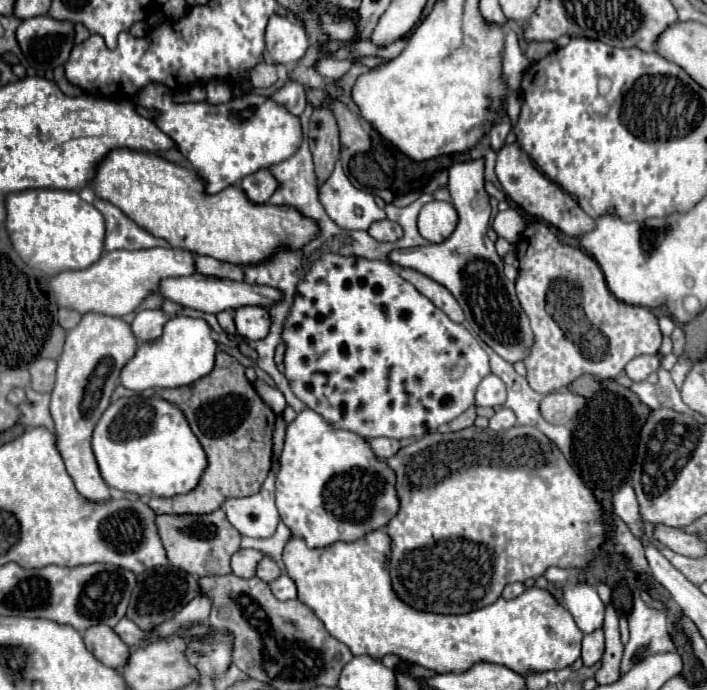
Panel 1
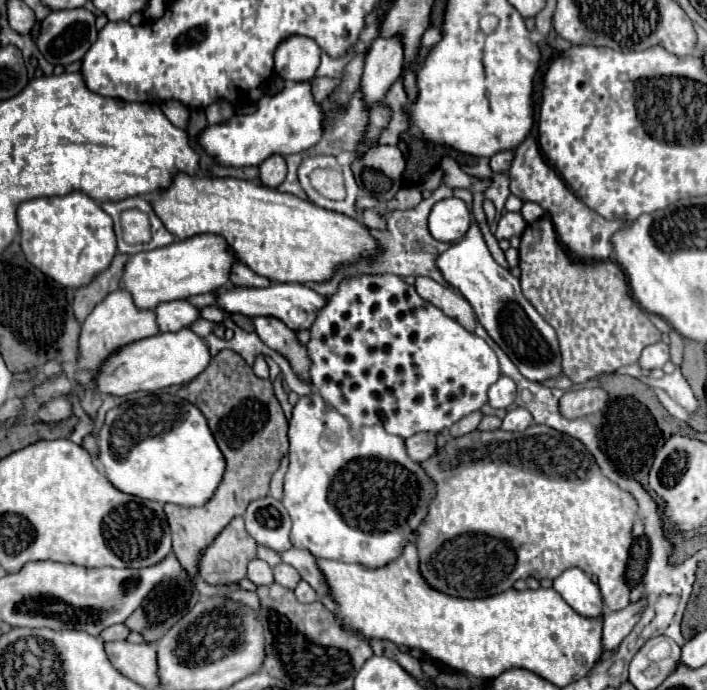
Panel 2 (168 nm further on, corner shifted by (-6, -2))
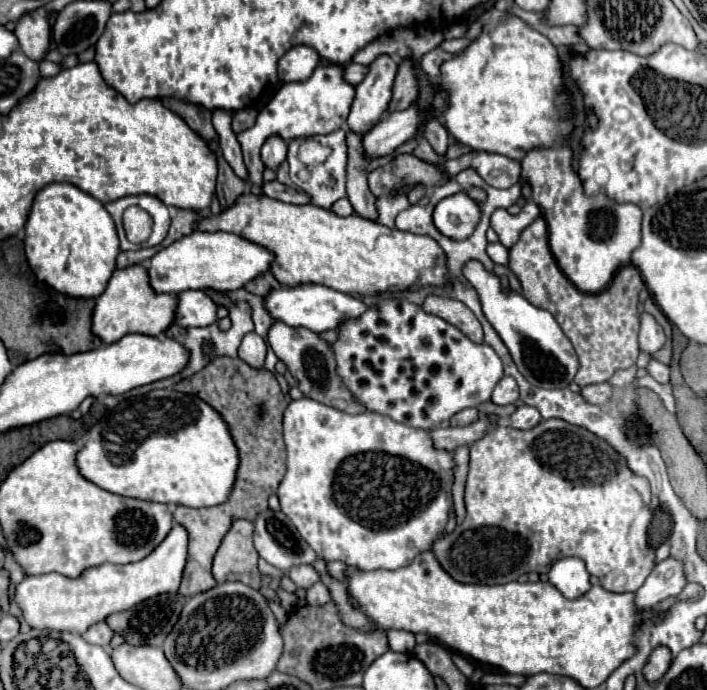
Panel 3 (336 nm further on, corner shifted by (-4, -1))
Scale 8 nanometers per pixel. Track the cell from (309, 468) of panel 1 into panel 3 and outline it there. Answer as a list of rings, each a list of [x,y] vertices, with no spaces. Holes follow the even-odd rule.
[[[303,397],[299,401],[291,401],[283,413],[283,437],[287,445],[287,473],[277,489],[277,497],[281,503],[281,511],[291,519],[291,523],[297,527],[301,537],[311,545],[311,549],[319,555],[323,561],[345,561],[347,565],[359,567],[361,571],[375,571],[375,569],[397,569],[411,565],[411,561],[419,555],[425,553],[433,547],[433,543],[445,535],[445,527],[449,521],[449,515],[453,511],[453,479],[455,479],[455,459],[453,453],[447,449],[437,449],[431,441],[431,431],[429,429],[415,429],[407,427],[403,423],[393,421],[387,415],[381,413],[359,413],[359,415],[349,415],[339,409],[331,409],[319,401],[313,401],[309,397]]]

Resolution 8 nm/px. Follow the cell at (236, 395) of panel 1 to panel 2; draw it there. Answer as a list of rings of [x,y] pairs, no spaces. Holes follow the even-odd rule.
[[[221,350],[205,372],[179,388],[177,396],[193,402],[193,406],[203,412],[227,462],[221,486],[217,486],[213,498],[205,506],[185,508],[165,504],[165,514],[169,518],[173,536],[173,554],[177,554],[187,572],[197,574],[199,552],[213,542],[213,538],[231,522],[231,518],[243,516],[249,502],[267,496],[271,474],[277,470],[281,456],[289,448],[287,420],[273,394],[271,380],[257,378],[251,366],[247,366],[247,362],[231,350]]]

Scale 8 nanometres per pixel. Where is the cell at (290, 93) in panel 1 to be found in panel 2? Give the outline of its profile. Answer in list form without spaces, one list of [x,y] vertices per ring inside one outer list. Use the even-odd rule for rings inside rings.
[[[313,78],[311,80],[311,92],[313,92],[313,98],[315,98],[315,102],[319,104],[321,100],[325,100],[333,90],[335,90],[335,86],[339,84],[339,80],[337,78]]]

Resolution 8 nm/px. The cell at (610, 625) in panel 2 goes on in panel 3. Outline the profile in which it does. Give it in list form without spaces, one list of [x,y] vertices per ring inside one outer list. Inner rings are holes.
[[[669,557],[657,563],[657,567],[651,571],[651,575],[645,579],[643,587],[635,593],[637,595],[637,607],[649,609],[657,603],[675,597],[681,593],[681,589],[687,585],[683,561]]]

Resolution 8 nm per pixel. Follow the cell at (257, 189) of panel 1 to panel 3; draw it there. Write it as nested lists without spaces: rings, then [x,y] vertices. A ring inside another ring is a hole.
[[[271,135],[261,147],[261,159],[265,167],[275,171],[285,161],[285,157],[287,157],[287,143],[279,135]]]

